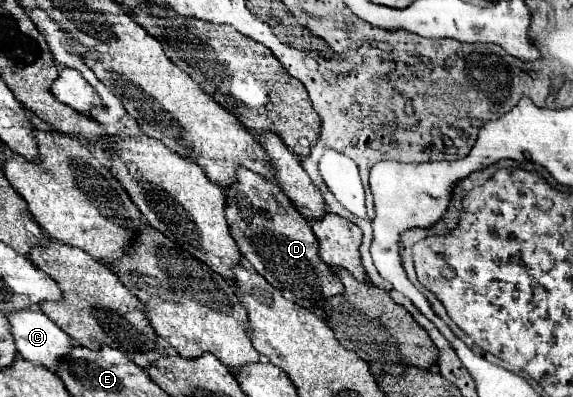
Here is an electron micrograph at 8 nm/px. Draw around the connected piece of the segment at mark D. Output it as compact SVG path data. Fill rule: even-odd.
M238 168L238 182L224 192L228 202L226 218L230 234L242 250L242 256L260 276L282 290L288 300L312 312L320 310L324 300L342 294L344 286L338 274L320 260L320 244L308 220L296 210L276 182L266 180L246 168Z

